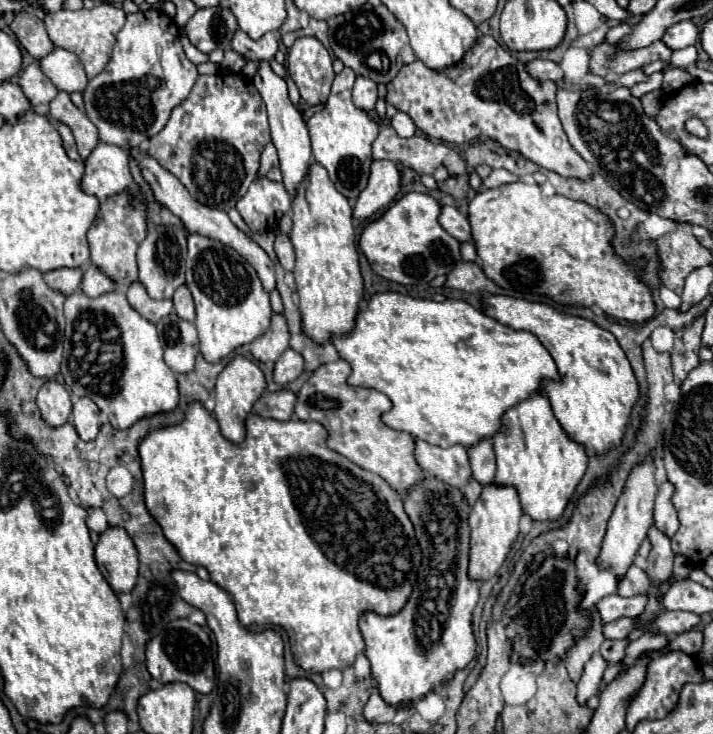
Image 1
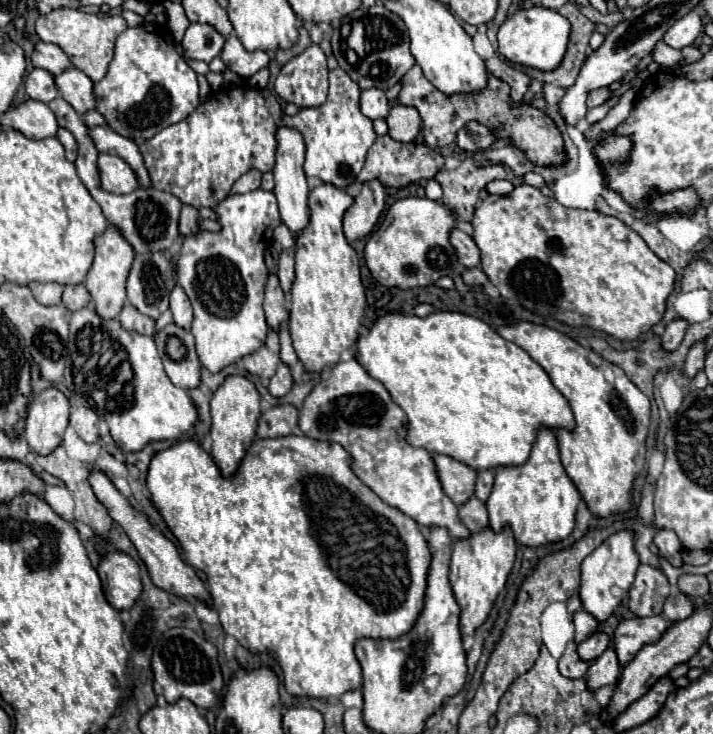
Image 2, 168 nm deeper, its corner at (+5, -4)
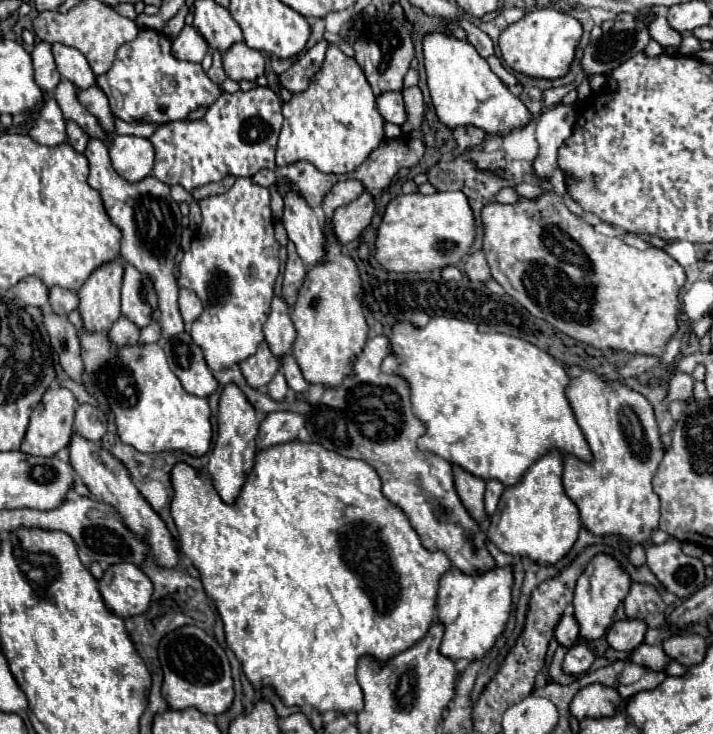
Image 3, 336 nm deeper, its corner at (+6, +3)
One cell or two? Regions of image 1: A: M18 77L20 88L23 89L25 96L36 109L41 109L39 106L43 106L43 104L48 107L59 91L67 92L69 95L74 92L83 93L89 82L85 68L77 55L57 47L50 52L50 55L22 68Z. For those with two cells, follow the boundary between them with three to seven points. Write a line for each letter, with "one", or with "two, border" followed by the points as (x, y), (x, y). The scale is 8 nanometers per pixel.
A: two, border (38, 61), (42, 73), (59, 90)

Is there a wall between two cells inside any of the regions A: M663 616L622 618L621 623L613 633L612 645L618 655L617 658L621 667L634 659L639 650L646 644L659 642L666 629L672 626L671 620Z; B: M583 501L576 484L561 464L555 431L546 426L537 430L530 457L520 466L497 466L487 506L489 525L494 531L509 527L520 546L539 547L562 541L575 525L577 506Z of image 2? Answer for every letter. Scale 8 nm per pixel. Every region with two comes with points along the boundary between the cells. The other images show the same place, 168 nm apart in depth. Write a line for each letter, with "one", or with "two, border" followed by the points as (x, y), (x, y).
A: one
B: one

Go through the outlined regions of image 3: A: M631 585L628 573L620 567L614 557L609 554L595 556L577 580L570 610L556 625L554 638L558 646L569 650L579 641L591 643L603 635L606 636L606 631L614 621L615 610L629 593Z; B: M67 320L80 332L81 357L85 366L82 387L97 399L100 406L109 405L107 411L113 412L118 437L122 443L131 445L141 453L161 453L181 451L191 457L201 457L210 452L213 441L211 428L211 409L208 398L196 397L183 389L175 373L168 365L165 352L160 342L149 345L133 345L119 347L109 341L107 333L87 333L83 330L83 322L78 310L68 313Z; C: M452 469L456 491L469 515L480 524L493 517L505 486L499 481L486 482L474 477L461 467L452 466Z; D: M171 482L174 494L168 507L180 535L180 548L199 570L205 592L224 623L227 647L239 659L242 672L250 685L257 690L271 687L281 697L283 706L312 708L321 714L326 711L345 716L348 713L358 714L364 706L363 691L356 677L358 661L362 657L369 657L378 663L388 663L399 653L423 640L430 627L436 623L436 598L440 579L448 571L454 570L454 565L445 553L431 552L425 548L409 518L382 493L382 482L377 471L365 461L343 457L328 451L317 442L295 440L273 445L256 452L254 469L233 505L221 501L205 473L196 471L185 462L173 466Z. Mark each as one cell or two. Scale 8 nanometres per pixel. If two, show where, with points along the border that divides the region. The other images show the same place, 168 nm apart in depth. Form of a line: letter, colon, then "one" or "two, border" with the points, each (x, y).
A: two, border (570, 609), (578, 626), (579, 640)
B: one
C: two, border (486, 482), (483, 504), (488, 518)
D: one

